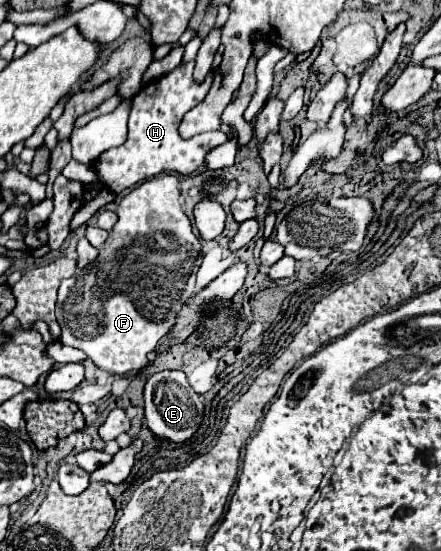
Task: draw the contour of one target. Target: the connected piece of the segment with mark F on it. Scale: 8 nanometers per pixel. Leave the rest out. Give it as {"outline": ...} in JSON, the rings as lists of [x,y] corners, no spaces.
{"outline":[[[170,174],[145,180],[140,186],[130,190],[118,204],[116,214],[118,222],[112,228],[106,246],[102,246],[98,260],[92,262],[92,266],[78,270],[78,274],[60,284],[56,318],[62,328],[62,344],[84,350],[100,370],[122,376],[132,370],[142,370],[148,364],[148,354],[176,322],[176,314],[186,302],[182,300],[180,278],[188,278],[190,272],[194,272],[190,268],[190,248],[178,246],[184,246],[180,238],[194,238],[194,232],[180,204],[178,178]]]}

